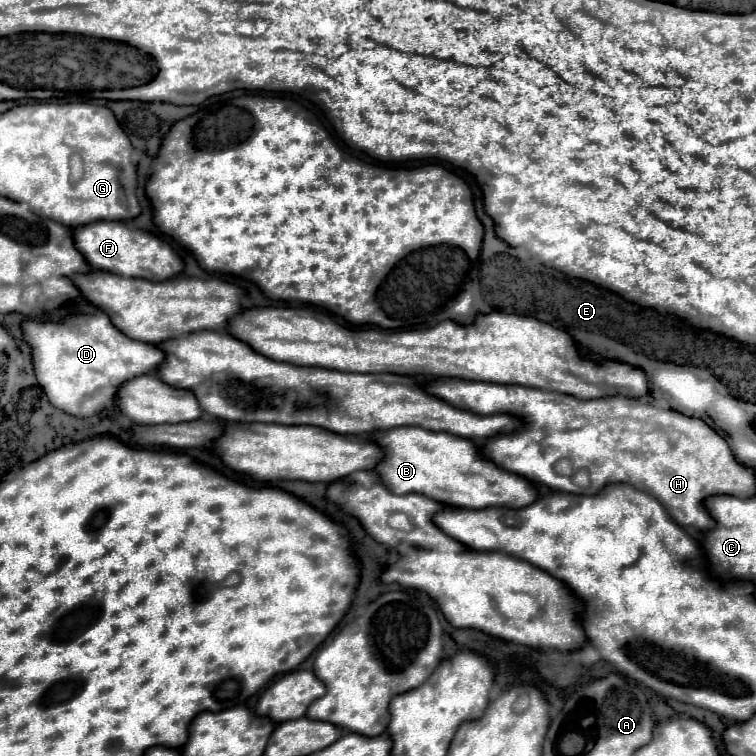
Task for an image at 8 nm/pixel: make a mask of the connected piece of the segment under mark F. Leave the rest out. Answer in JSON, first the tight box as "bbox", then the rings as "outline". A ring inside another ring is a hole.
{"bbox":[73,221,185,281],"outline":[[[97,221],[73,231],[75,247],[85,255],[93,269],[121,273],[123,277],[149,277],[149,281],[165,281],[165,277],[179,277],[185,273],[183,259],[169,243],[151,233],[127,227],[121,221]]]}

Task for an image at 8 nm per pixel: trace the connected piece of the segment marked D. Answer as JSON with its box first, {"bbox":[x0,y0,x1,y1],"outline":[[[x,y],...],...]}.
{"bbox":[23,313,161,417],"outline":[[[105,313],[75,315],[65,321],[27,321],[23,323],[23,333],[33,349],[33,365],[39,385],[47,393],[51,405],[73,417],[91,417],[101,413],[105,405],[115,403],[113,397],[117,397],[117,385],[121,385],[121,381],[129,381],[129,377],[139,377],[141,373],[157,373],[157,365],[161,365],[161,349],[125,337],[125,333],[121,333]]]}

